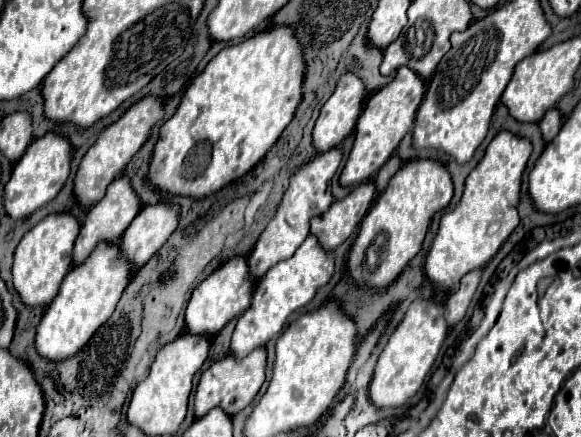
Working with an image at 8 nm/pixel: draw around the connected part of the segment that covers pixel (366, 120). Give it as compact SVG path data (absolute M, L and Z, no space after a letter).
M400 68L390 84L386 84L384 88L380 88L376 94L370 96L370 100L366 102L366 108L360 114L358 124L356 124L356 138L354 138L352 152L340 174L342 186L358 186L366 180L372 180L374 174L378 172L378 168L382 168L388 162L388 158L398 148L400 140L412 128L418 106L422 104L424 92L426 92L426 88L424 88L422 78L416 72L412 72L410 68Z

